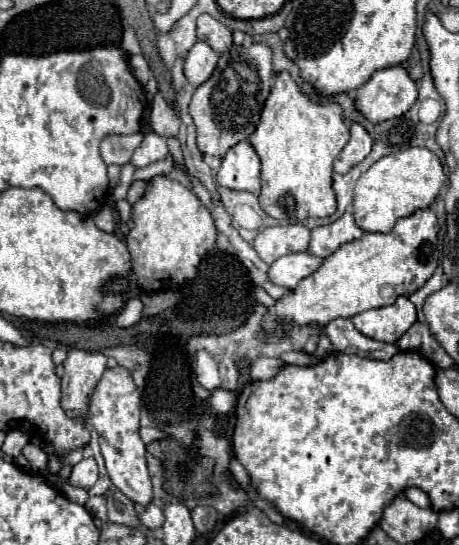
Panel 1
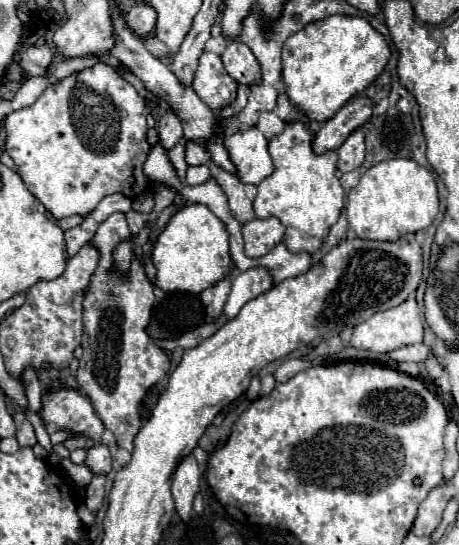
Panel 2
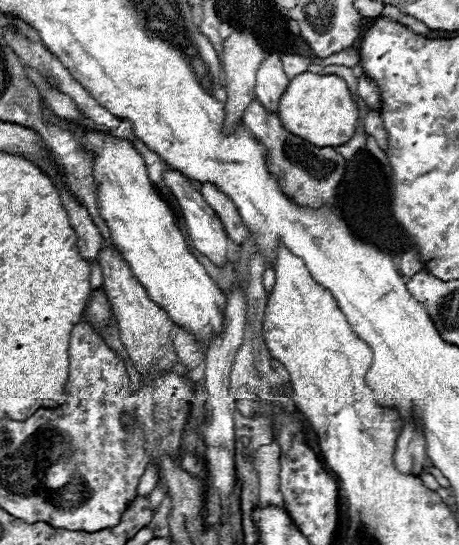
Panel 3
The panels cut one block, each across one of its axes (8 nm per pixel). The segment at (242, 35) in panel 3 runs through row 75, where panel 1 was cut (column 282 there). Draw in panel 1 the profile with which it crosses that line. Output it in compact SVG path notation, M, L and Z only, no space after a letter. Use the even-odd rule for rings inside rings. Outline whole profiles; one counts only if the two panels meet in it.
M294 222L262 230L254 240L254 250L266 264L272 264L280 256L290 254L290 250L292 252L308 250L308 244L310 244L310 230L304 224Z

